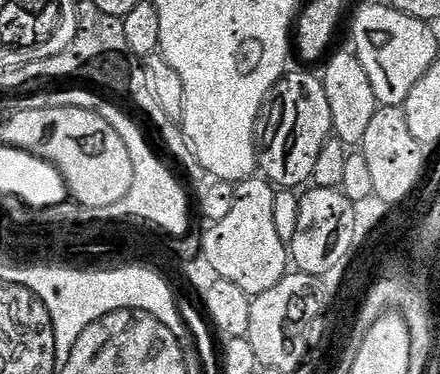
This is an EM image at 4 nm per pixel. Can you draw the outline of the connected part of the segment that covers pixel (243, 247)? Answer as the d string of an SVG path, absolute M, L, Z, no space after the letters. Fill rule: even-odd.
M253 177L235 184L234 190L236 196L229 215L207 228L202 257L210 261L226 281L234 281L238 289L255 297L282 281L290 267L290 251L282 237L278 237L278 229L274 226L277 188L263 177Z

